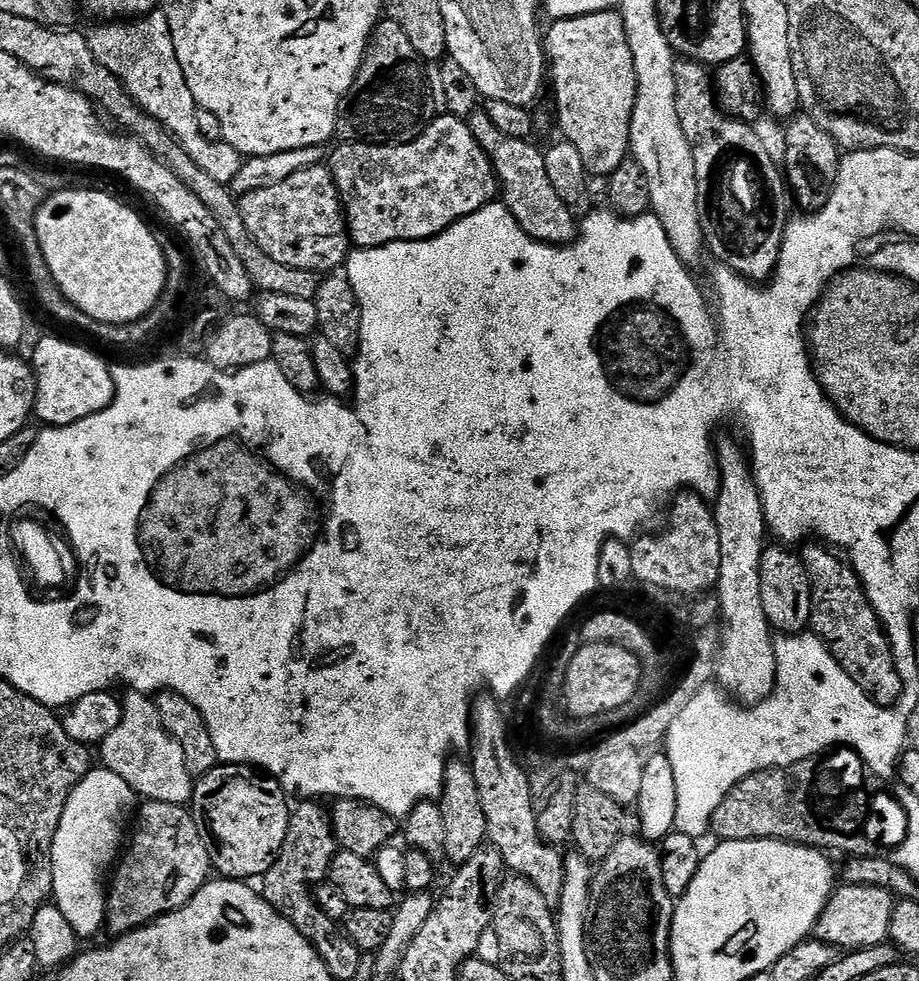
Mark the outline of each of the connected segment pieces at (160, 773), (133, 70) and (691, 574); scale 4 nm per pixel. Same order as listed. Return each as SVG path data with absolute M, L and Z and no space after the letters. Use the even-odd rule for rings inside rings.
M131 690L125 693L122 696L124 713L122 722L118 722L118 730L98 745L98 752L104 759L101 760L103 767L118 774L118 778L129 784L137 797L144 796L140 798L145 801L187 805L192 799L194 777L190 770L186 770L186 754L182 754L182 746L178 746L166 726L162 726L156 701L151 695Z
M153 10L147 16L129 19L127 22L104 22L93 32L87 33L90 50L93 51L94 58L101 63L111 74L117 76L124 84L124 90L132 96L132 99L140 105L149 115L157 119L162 126L168 128L169 132L176 137L186 153L206 172L210 174L215 181L224 185L231 185L232 179L238 174L240 167L243 166L245 157L241 156L240 151L234 146L223 142L211 140L210 137L204 136L200 129L200 124L196 121L196 112L198 105L194 94L186 86L186 78L182 74L182 66L178 66L178 58L174 50L174 38L168 25L168 19L164 16L163 11Z
M685 490L673 499L667 516L668 529L665 532L657 536L641 535L631 545L633 577L641 580L641 585L664 587L679 594L715 589L720 583L722 570L722 542L716 525L716 513L709 501L691 490Z

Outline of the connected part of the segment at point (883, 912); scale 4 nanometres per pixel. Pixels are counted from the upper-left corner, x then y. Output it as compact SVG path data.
M841 883L824 904L814 929L815 939L826 942L837 950L859 950L883 944L888 940L890 918L894 914L896 903L892 893L884 888Z

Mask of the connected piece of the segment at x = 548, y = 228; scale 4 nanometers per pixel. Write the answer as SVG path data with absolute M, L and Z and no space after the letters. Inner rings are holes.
M477 110L468 120L474 138L483 146L484 153L492 160L496 170L499 191L502 193L502 203L508 207L510 214L536 240L546 244L563 246L572 243L578 235L578 216L573 209L554 190L554 182L550 182L550 174L546 174L544 152L535 148L532 140L510 138L510 134L502 134L498 126L488 117L487 111Z

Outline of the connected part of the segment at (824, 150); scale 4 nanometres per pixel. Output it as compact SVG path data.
M808 114L793 117L787 124L786 130L786 156L782 162L786 182L793 199L800 209L806 212L820 211L828 204L833 190L836 188L837 176L840 173L841 149L830 134Z

